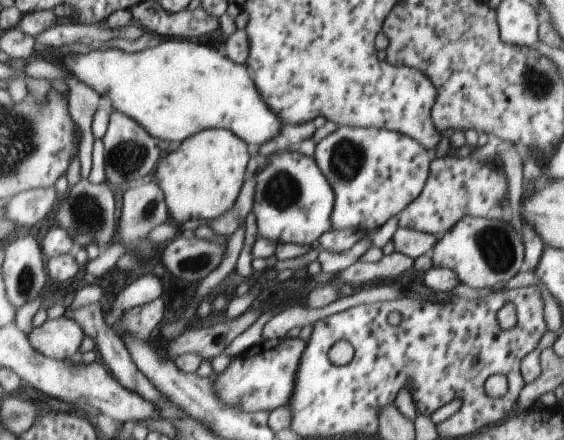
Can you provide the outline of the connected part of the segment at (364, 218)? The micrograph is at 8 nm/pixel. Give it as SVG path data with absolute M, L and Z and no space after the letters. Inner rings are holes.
M338 126L333 133L322 137L315 143L312 158L331 186L334 195L329 216L329 231L356 228L363 233L373 232L390 217L397 216L421 193L429 175L431 157L431 154L410 136L383 128Z

